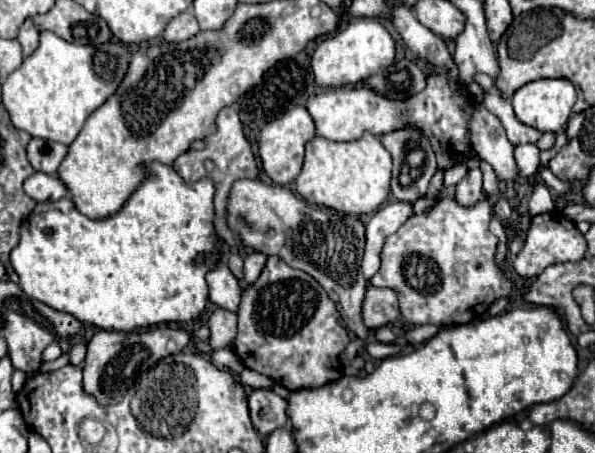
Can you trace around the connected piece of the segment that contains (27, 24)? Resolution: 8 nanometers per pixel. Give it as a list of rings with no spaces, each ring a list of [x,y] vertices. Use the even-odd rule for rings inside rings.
[[[27,18],[19,30],[19,36],[17,36],[21,48],[23,48],[23,58],[29,58],[37,46],[39,46],[39,30],[33,26],[31,18]]]

